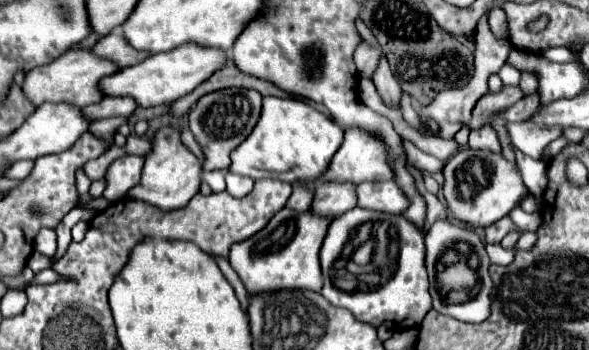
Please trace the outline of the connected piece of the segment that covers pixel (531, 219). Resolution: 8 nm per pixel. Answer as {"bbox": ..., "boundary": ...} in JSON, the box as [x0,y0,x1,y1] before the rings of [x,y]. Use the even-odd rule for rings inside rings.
{"bbox":[509,208,541,232],"boundary":[[[513,208],[509,218],[513,220],[513,224],[521,230],[521,232],[535,232],[537,226],[541,224],[541,214],[539,212],[533,212],[533,214],[527,214],[523,212],[521,208]]]}

